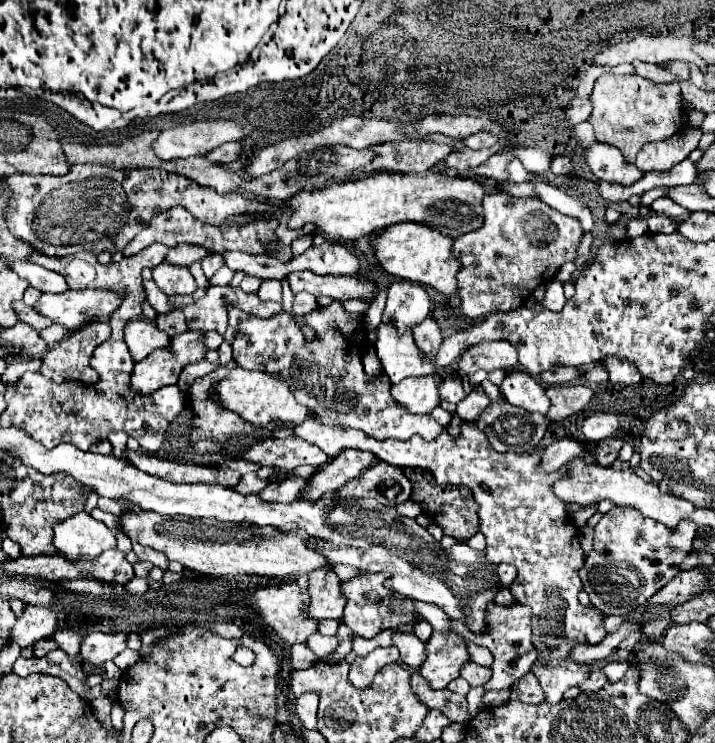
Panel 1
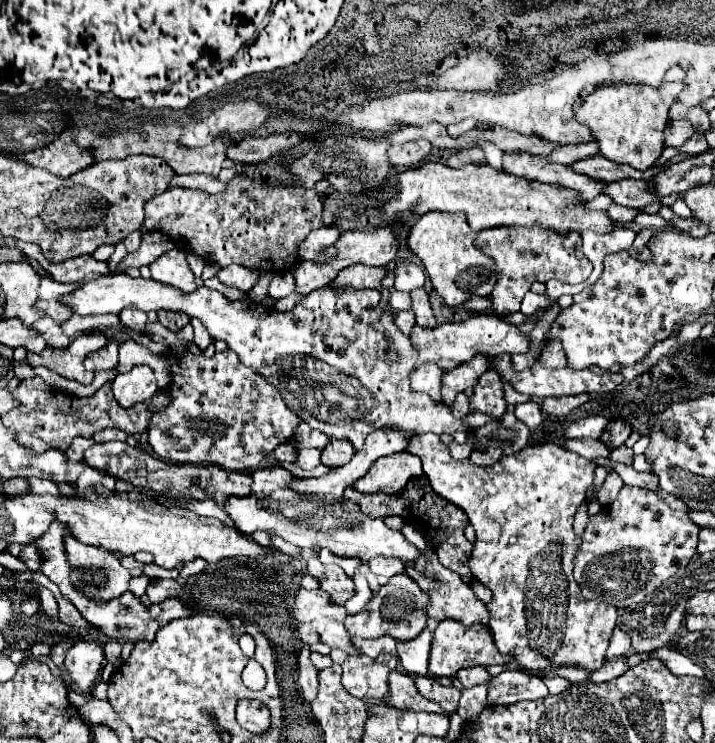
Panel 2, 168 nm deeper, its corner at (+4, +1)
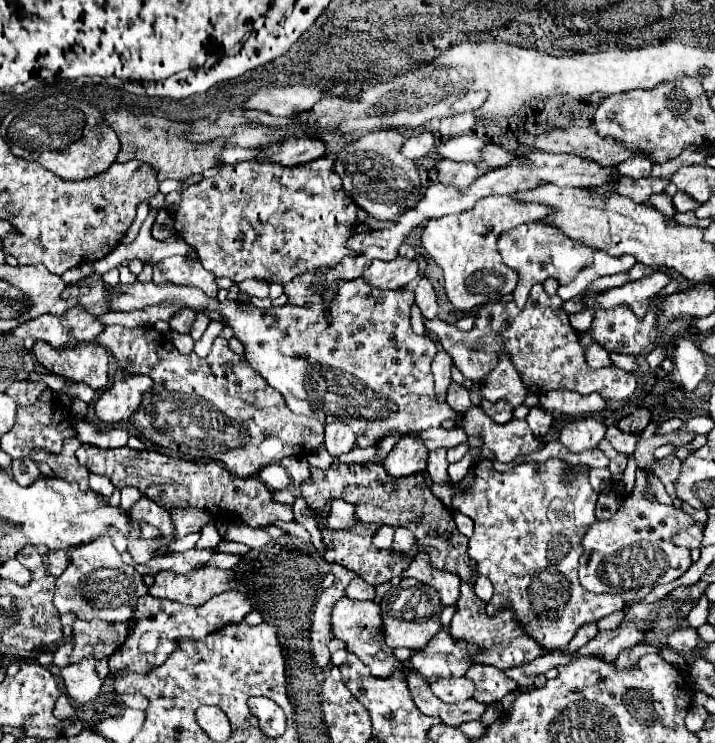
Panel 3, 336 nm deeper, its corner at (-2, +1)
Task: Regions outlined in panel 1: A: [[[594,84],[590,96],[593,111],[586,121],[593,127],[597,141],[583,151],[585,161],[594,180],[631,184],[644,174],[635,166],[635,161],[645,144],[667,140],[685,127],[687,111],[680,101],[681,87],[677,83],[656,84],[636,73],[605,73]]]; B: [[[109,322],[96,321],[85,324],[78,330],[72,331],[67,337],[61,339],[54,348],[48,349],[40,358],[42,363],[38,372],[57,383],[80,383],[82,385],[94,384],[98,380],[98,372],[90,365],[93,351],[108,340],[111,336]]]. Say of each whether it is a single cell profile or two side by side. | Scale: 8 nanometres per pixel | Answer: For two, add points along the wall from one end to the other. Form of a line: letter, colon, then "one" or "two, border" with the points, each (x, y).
A: two, border (597, 141), (600, 140), (614, 146), (626, 161), (634, 164)
B: one

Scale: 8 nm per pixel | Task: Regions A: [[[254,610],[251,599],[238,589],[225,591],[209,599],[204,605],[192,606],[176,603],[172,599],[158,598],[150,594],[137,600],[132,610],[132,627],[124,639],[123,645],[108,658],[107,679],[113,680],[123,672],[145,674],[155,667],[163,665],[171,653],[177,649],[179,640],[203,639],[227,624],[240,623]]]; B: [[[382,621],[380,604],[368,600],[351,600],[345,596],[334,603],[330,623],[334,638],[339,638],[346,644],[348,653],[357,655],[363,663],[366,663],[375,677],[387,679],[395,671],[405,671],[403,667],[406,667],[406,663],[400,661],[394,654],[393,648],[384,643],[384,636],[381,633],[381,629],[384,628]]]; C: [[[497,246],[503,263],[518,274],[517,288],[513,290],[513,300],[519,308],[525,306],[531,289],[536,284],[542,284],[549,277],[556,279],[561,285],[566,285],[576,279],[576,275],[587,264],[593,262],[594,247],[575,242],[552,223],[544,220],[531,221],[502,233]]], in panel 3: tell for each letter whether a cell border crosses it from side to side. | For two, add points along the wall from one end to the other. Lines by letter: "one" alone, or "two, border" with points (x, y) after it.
A: one
B: one
C: one

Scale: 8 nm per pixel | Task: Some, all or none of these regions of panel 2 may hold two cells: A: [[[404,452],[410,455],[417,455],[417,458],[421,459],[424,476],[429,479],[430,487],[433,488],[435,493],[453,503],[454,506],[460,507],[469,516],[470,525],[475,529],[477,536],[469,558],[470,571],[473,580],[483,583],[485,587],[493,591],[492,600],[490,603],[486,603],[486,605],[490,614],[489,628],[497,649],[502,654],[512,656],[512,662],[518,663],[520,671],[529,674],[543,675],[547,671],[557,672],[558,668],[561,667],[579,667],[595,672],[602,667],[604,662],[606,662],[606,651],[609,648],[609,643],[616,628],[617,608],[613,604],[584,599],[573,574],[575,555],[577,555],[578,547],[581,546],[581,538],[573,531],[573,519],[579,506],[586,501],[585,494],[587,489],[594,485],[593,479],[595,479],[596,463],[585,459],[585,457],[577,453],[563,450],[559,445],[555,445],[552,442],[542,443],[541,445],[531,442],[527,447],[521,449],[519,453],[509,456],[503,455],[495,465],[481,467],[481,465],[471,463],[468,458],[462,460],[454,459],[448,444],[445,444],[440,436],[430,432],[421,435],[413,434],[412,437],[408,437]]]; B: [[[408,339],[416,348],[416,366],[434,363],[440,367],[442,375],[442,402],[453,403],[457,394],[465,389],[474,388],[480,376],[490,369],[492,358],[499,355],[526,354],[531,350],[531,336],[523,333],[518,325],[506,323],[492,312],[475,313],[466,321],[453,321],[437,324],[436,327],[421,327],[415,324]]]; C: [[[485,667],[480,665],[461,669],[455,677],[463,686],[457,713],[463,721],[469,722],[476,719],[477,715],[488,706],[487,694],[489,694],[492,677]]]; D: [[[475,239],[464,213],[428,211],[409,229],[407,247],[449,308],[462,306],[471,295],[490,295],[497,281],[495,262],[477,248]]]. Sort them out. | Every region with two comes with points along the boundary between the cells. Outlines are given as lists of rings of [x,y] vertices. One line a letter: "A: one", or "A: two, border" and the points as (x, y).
A: one
B: two, border (491, 358), (487, 354), (478, 353), (471, 359), (461, 362), (451, 370), (444, 372)
C: two, border (490, 680), (476, 684), (463, 688)
D: one

